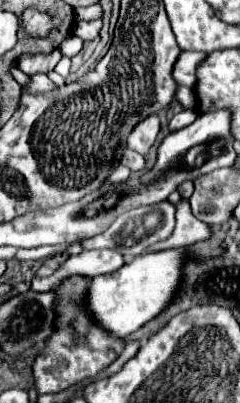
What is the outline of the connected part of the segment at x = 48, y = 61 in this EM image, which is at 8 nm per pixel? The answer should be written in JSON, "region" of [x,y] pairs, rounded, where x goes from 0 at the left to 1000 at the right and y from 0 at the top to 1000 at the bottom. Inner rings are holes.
{"region":[[[229,122],[204,136],[146,136],[146,141],[88,141],[96,151],[96,171],[113,186],[154,186],[154,181],[204,181],[229,171],[229,161],[254,146],[254,127]]]}

